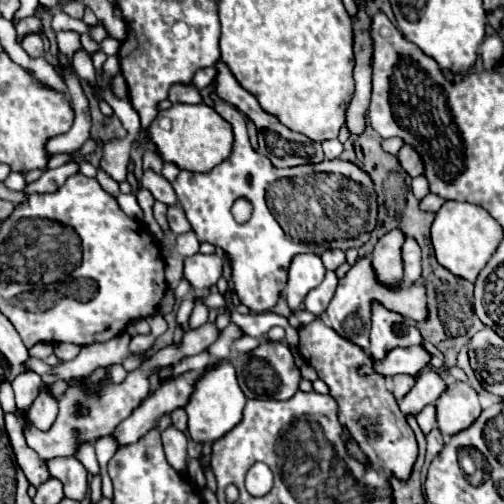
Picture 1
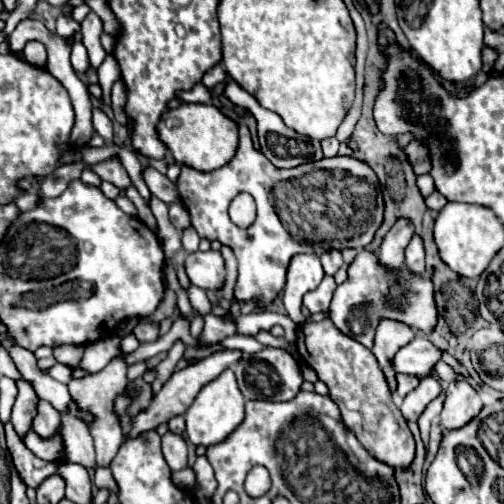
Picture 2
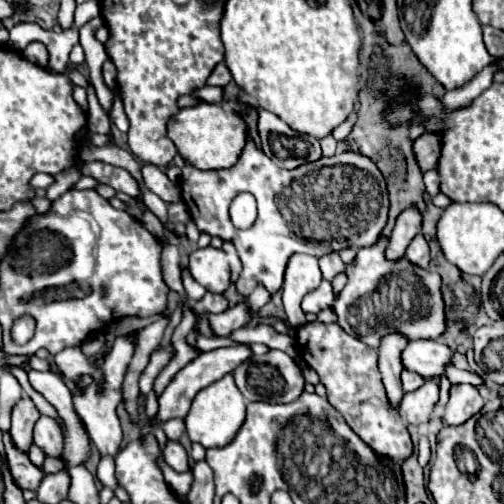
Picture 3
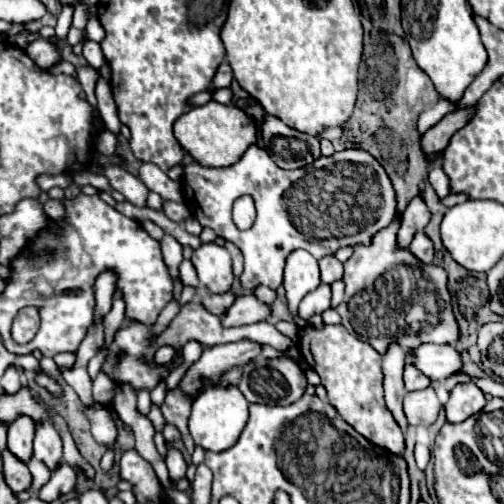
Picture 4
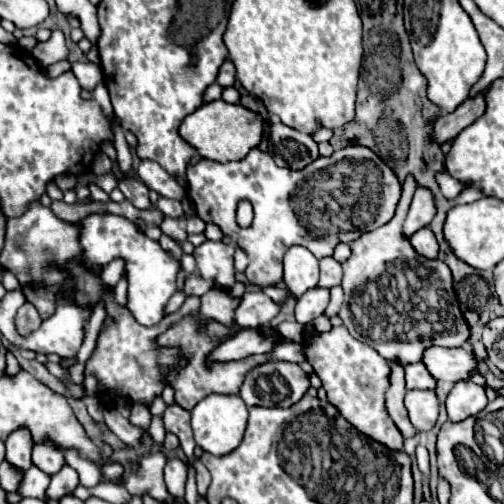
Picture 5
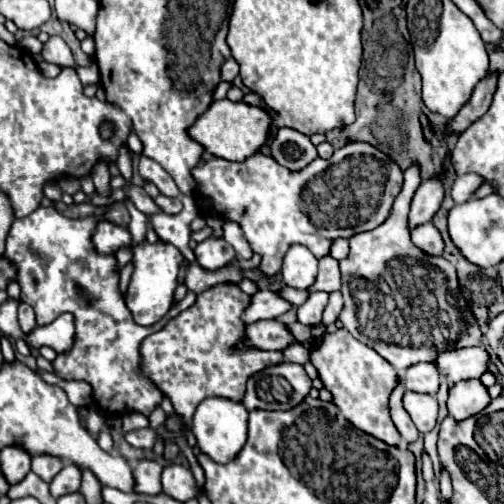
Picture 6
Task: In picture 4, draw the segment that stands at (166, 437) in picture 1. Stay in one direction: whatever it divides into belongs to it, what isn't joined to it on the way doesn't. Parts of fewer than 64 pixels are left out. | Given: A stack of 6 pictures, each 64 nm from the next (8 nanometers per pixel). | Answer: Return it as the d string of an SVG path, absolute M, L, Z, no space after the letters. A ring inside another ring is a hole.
M170 448L168 450L166 468L168 468L168 474L170 474L172 484L176 484L178 480L182 480L186 476L186 460L184 460L184 456L182 456L180 450L176 450L176 448Z

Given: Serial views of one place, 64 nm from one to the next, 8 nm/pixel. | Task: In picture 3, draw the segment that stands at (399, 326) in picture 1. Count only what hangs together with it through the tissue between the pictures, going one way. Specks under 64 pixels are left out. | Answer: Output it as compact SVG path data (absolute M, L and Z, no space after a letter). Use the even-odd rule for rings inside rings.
M388 334L380 344L380 374L386 388L386 396L396 410L404 396L404 390L400 384L400 372L404 370L402 350L406 348L406 344L408 340L404 340L404 336L400 334Z

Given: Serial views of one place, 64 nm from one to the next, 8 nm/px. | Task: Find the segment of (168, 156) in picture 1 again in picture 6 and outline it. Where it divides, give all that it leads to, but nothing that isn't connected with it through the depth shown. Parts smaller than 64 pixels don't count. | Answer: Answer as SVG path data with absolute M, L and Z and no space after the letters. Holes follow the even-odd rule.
M216 100L208 112L204 112L192 126L190 136L200 142L210 154L234 162L244 162L246 158L254 156L268 138L272 124L272 116L258 106L250 106L246 102L230 102L230 100Z

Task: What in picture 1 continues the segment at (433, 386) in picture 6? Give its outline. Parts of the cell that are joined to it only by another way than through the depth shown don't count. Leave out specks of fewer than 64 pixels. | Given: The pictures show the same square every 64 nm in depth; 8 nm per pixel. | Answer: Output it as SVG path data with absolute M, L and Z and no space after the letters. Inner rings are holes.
M400 374L400 376L394 376L392 378L392 394L396 396L396 400L402 400L410 390L412 390L412 386L416 384L416 380L412 378L412 376L404 376L404 374Z

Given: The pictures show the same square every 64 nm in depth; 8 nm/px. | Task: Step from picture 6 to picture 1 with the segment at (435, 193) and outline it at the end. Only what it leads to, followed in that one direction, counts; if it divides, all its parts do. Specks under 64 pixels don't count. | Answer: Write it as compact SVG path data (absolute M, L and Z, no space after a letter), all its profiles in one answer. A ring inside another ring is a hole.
M400 228L390 230L384 234L374 252L372 252L372 266L382 284L390 288L400 288L402 284L402 244L406 236Z

